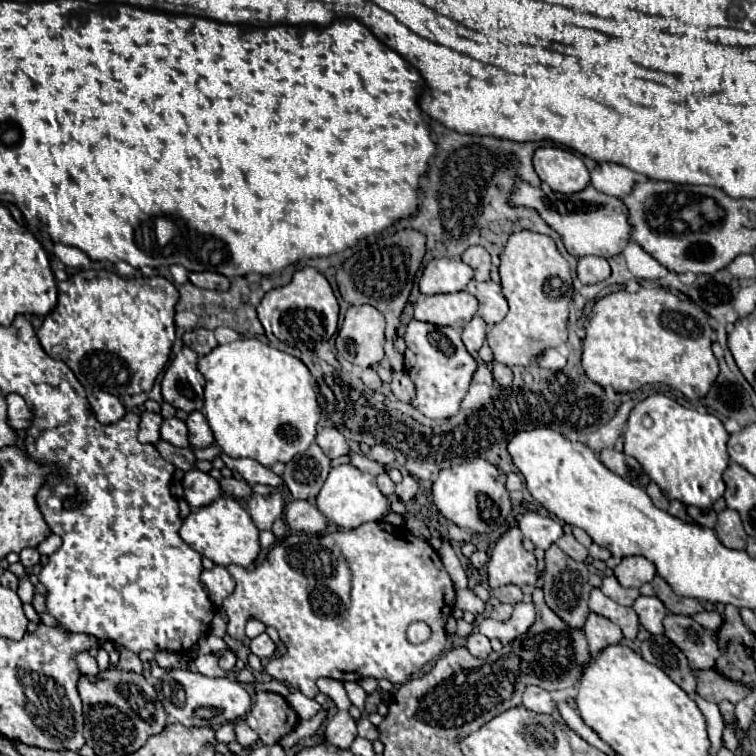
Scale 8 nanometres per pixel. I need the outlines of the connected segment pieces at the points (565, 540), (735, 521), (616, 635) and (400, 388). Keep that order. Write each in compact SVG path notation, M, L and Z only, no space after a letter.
M564 534L562 538L558 538L558 542L556 542L570 558L574 558L574 560L584 560L586 556L588 556L588 548L584 548L572 534L568 536L568 534Z
M722 510L718 514L718 522L714 532L718 534L720 542L728 548L736 548L736 550L744 550L746 548L746 532L742 528L740 522L740 514L736 510Z
M590 612L590 616L586 618L584 634L586 634L588 646L590 646L590 654L596 654L602 648L606 648L608 644L616 644L622 640L620 626L616 626L608 618L594 614L594 612Z
M402 370L402 372L394 372L394 378L392 378L392 384L390 384L394 396L400 400L400 402L412 402L416 390L414 390L414 384L410 380L410 376Z

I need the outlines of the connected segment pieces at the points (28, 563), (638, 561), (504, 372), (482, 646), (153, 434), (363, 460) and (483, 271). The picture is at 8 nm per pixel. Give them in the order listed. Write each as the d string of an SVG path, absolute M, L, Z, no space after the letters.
M24 548L20 552L20 562L26 566L26 568L32 568L40 562L40 552L36 548Z
M628 556L614 568L614 576L618 578L620 586L640 588L644 582L652 582L652 578L656 576L656 568L642 556Z
M492 362L492 374L494 374L494 380L500 386L510 386L510 382L514 380L512 370L508 366L504 366L504 364L498 364L498 362Z
M474 632L474 634L470 634L470 636L466 638L466 648L468 648L470 654L476 656L476 658L486 658L486 654L492 652L490 640L488 640L486 636L478 634L478 632Z
M144 412L142 422L140 422L140 432L138 440L140 442L150 442L156 444L160 440L160 426L162 426L162 416L154 412Z
M350 454L352 456L352 464L354 466L358 466L360 470L364 470L364 472L368 472L368 474L372 474L372 476L378 476L378 474L382 474L382 472L386 472L386 466L382 466L380 462L376 462L376 460L372 460L372 458L368 458L368 456L360 456L360 454Z
M470 246L462 254L462 260L472 266L476 280L490 280L490 254L482 246Z

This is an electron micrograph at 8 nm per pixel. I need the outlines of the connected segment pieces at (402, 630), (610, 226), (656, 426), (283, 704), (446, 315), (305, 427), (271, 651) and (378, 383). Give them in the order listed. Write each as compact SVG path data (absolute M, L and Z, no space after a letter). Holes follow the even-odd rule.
M384 520L366 522L354 530L338 530L322 536L292 534L290 540L282 540L278 546L272 546L266 560L254 570L230 566L228 572L236 580L236 590L222 604L228 614L228 634L236 640L244 639L246 620L250 616L256 616L266 626L274 626L286 646L286 654L278 660L270 660L266 672L284 684L300 688L300 692L308 698L318 694L316 680L320 676L336 678L340 682L372 676L378 680L388 678L392 684L402 684L446 648L448 636L444 624L454 604L452 580L438 552L426 540L402 536L400 530L390 528ZM336 558L346 558L350 572L354 574L346 598L330 588L330 576L336 574L334 566L338 566L338 562L334 562ZM418 620L432 628L432 636L428 642L414 646L406 640L406 628L410 622Z
M516 178L514 190L510 192L510 206L526 206L536 210L540 218L562 236L568 254L576 258L588 254L610 258L630 242L630 224L626 220L628 216L626 206L618 198L602 194L592 186L586 186L586 190L580 190L578 194L558 194L550 190L550 186L546 184L538 188L530 186L528 182L522 182L522 178Z
M652 394L646 400L642 400L640 404L636 404L628 416L628 426L626 426L626 434L624 434L624 454L636 458L642 464L644 472L650 476L650 480L654 480L662 488L662 492L666 494L668 500L680 500L682 504L698 506L704 510L704 508L710 508L726 490L722 474L730 462L730 456L726 452L728 438L730 438L730 434L726 432L724 424L716 416L700 414L698 410L684 408L664 394ZM646 414L652 418L650 428L646 428L642 424L642 418Z
M258 692L256 700L246 714L246 722L264 744L276 744L284 730L294 730L298 724L298 714L290 708L290 704L274 692Z
M462 290L454 294L420 296L414 306L414 318L460 330L464 328L466 322L470 322L476 310L478 310L478 300L470 292Z
M238 338L202 356L198 370L206 378L204 412L208 424L216 444L228 456L254 458L270 468L276 462L290 462L314 442L320 408L312 388L312 374L302 360L258 338Z
M264 632L264 634L256 636L256 638L252 638L250 650L252 650L252 654L256 654L256 656L260 656L260 658L272 658L272 656L276 654L276 644L274 644L274 642L270 640L270 636Z
M372 366L362 370L362 382L364 382L368 388L372 388L372 390L380 390L380 388L382 388L382 380L380 380L378 372L376 372Z

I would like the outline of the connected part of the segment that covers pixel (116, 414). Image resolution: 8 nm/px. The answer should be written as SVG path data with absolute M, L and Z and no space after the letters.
M106 392L90 394L88 402L90 402L98 422L102 422L102 424L114 424L114 422L122 420L126 414L126 408L122 406L122 402L116 396L106 394Z

